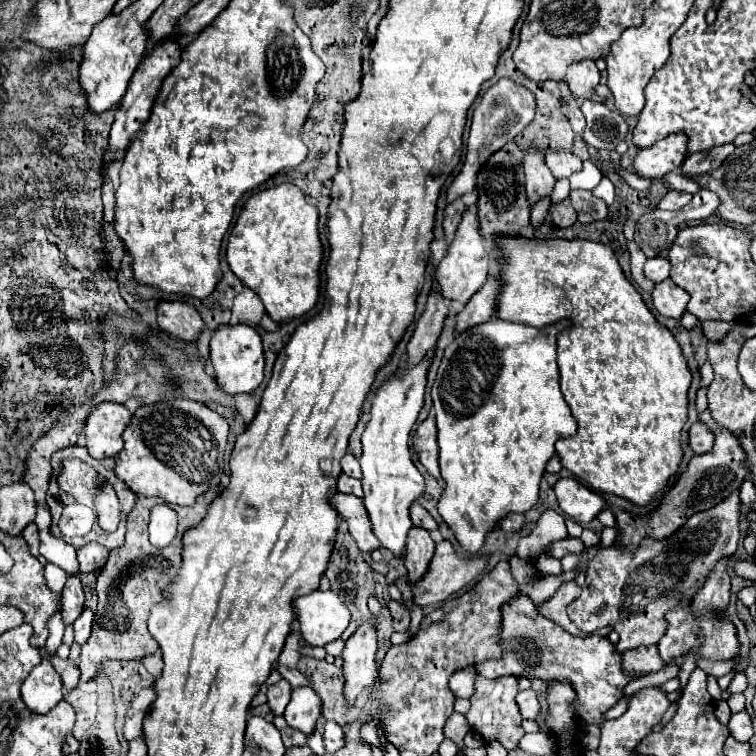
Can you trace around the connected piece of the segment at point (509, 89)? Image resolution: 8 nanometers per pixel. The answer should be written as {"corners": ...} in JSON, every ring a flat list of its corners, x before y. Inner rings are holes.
{"corners":[[499,79,493,87,489,87,473,113,471,133,467,139,465,165,459,171,459,175,455,177,455,181,451,183,451,187,447,189,447,203,455,201,455,197,465,195,467,191,473,191,475,173,479,171,483,161,487,161,487,157,491,153,495,153,497,149,505,147,505,143,513,141,513,137,517,133,521,133,533,121,533,117,535,117,535,95,529,89,525,89,523,85,511,83,509,79]]}

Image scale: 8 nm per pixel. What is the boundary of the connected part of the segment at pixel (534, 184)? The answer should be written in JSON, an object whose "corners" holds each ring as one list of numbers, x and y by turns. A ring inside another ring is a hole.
{"corners":[[527,147,523,151,525,155,525,187,527,187,527,197,529,203,535,203,537,199,541,199,543,195,551,195,553,185,555,185,555,177,551,175,547,163,545,163,545,155,541,149,537,147]]}

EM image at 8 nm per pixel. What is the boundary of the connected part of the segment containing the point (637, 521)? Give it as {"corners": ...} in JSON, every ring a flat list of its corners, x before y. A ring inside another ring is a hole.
{"corners":[[707,411,699,413,699,421,705,423,713,431,713,435,715,435,713,449,709,453,705,453,705,455,695,455,687,463,687,467,677,477,677,481,673,483,673,487,659,501,659,505,653,511,653,515,637,517,637,515,631,515,627,511,617,511,615,513,617,527,621,529,621,533,617,535,617,541,621,545,625,545,629,549,637,549,639,541,643,537,653,537,653,539,665,539,665,537,669,537,693,513,705,511,705,509,717,505,719,501,723,501,727,495,731,495,731,491,737,491,739,485,743,483,743,479,747,477,747,467,743,465,743,449,739,449,739,443,735,441,735,437,731,437,731,433,727,433,725,429,719,429,715,425,715,421,711,421,711,413,707,413]]}

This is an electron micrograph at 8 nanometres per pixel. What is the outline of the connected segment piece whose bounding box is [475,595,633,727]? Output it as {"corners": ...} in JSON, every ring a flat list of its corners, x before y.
{"corners":[[527,595,515,597,503,609,503,657,499,661,485,661,475,667,483,677,497,679,501,675,539,677,545,683,551,679,565,679,577,691,577,713,587,725,603,725,605,711,611,709,621,697,625,685,633,679,621,667,621,653,607,637,589,635,573,637,557,623,541,617]]}

